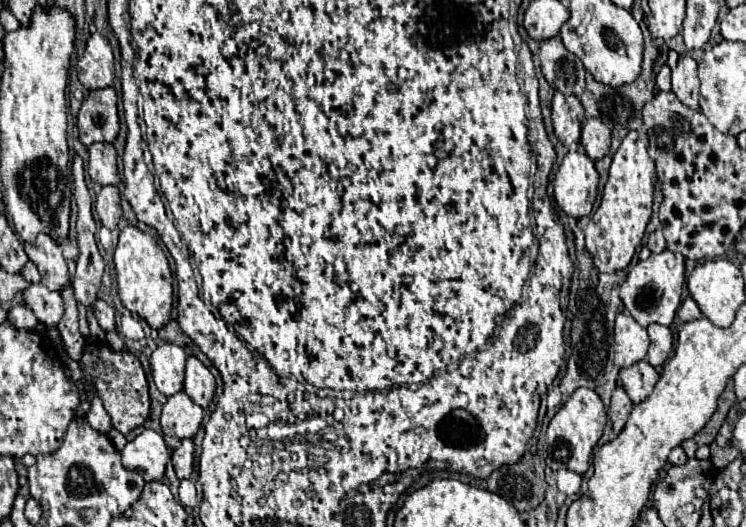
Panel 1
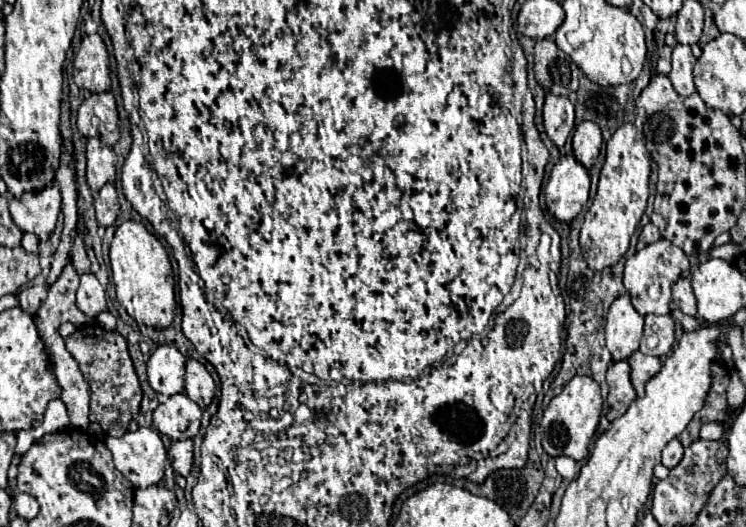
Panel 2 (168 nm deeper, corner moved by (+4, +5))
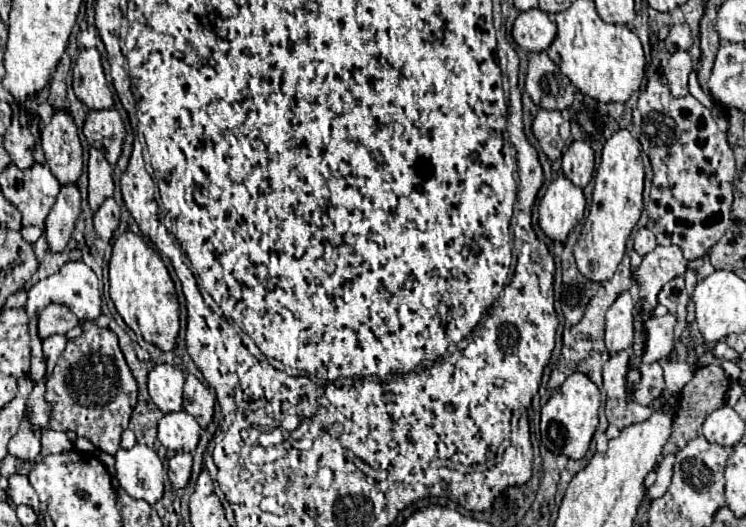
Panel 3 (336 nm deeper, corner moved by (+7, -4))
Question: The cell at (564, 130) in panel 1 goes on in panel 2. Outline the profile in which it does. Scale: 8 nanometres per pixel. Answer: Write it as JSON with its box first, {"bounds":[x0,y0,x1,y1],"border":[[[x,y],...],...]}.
{"bounds":[543,93,575,149],"border":[[[547,93],[543,107],[545,131],[549,139],[561,149],[575,128],[575,106],[567,97]]]}

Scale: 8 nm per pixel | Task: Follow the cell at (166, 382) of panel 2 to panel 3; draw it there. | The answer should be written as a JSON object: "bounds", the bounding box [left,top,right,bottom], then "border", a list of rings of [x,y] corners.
{"bounds":[148,364,184,414],"border":[[[160,364],[148,374],[150,398],[164,414],[182,410],[182,388],[184,388],[184,374],[174,366]]]}

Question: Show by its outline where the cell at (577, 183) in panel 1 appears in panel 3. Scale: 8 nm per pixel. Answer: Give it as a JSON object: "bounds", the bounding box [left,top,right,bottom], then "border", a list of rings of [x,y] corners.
{"bounds":[538,176,586,242],"border":[[[558,176],[538,204],[538,224],[542,232],[554,240],[564,242],[570,230],[582,220],[586,208],[584,194],[568,178]]]}

